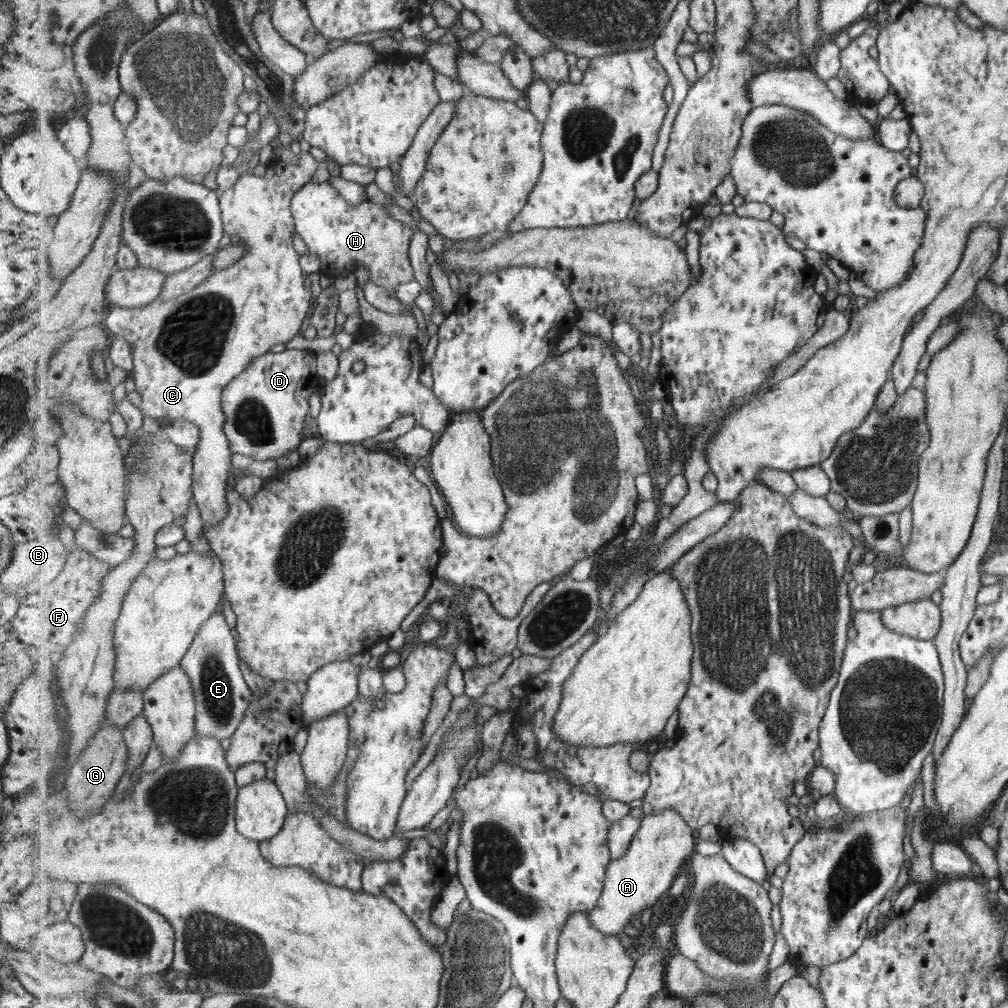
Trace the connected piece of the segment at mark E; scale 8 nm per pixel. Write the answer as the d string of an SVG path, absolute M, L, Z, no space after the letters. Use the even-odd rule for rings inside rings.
M222 613L214 615L199 629L190 649L183 657L181 665L192 678L197 701L197 736L213 736L223 740L231 739L245 719L251 706L253 692L247 686L241 666L238 648Z

